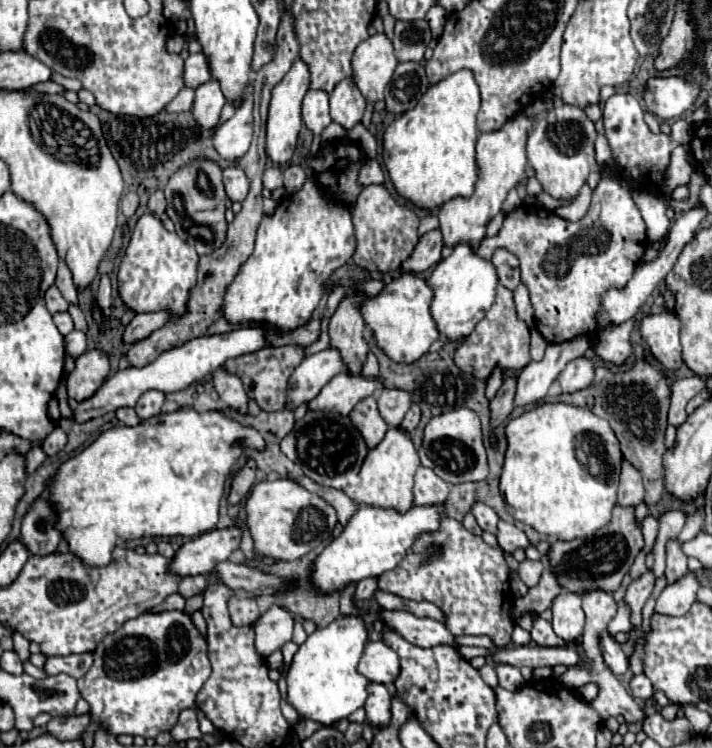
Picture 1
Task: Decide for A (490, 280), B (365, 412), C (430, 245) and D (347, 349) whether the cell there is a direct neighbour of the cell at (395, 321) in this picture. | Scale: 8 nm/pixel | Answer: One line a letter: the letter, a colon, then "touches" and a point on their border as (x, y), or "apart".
A: touches (430, 306)
B: apart
C: touches (414, 273)
D: touches (361, 313)

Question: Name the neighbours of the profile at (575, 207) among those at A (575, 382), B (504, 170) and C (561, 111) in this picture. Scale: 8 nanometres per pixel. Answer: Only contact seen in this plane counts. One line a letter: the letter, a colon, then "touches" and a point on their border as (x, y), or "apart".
A: apart
B: apart
C: touches (579, 191)

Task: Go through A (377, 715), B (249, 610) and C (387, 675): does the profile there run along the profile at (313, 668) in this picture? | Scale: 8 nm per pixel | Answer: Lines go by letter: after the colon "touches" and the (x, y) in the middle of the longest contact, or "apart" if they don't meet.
A: touches (366, 694)
B: apart
C: touches (358, 662)

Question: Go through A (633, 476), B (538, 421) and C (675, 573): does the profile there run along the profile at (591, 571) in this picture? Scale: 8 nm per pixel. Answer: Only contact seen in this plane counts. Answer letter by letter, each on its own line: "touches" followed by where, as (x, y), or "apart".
A: touches (624, 507)
B: touches (590, 534)
C: apart

